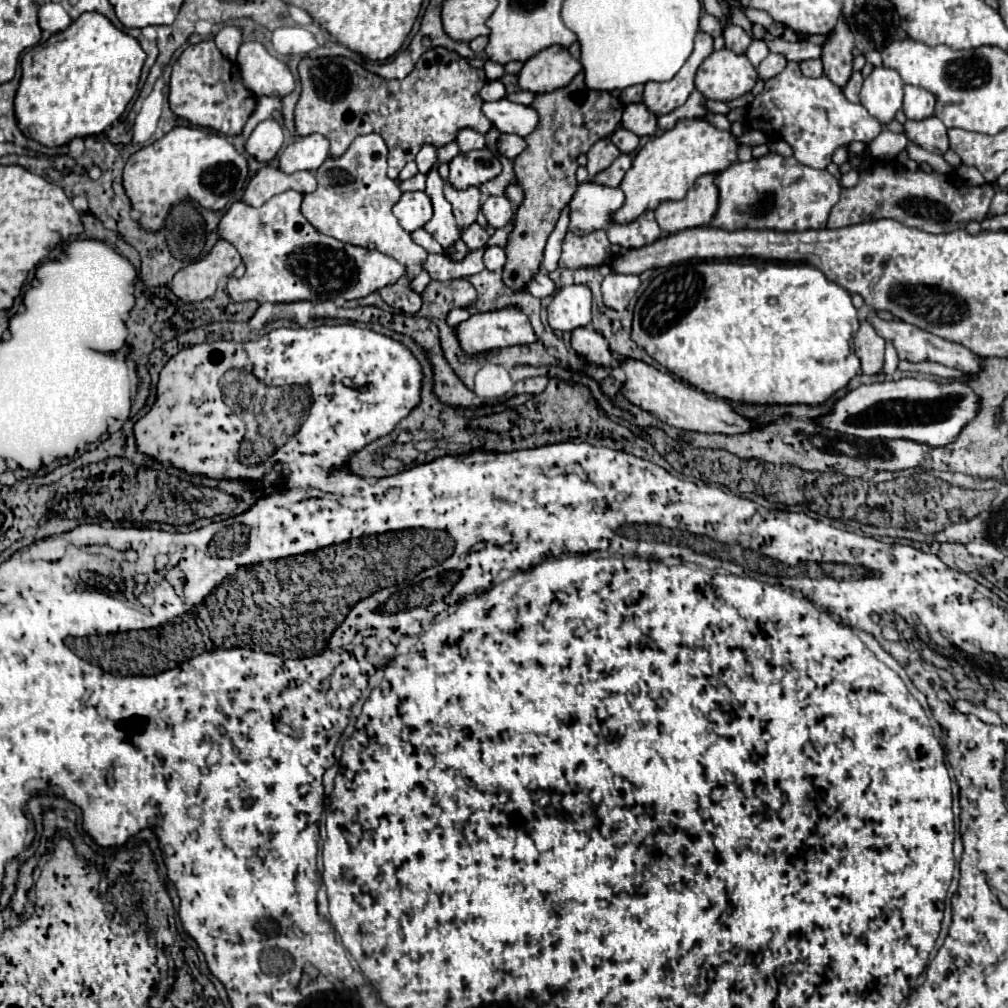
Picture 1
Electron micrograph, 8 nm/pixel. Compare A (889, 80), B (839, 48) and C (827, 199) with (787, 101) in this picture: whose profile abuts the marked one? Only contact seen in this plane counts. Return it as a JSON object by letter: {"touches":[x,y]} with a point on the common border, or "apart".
{"A":{"touches":[871,115]},"B":{"touches":[832,81]},"C":{"touches":[807,165]}}

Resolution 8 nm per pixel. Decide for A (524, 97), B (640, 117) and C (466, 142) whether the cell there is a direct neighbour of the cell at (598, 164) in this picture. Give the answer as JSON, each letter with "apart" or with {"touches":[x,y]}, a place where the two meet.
{"A":"apart","B":"apart","C":"apart"}

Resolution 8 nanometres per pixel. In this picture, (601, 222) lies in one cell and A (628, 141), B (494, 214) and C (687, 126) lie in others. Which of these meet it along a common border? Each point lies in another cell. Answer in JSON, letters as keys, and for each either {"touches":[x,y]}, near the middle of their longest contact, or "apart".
{"A":"apart","B":"apart","C":{"touches":[623,204]}}

